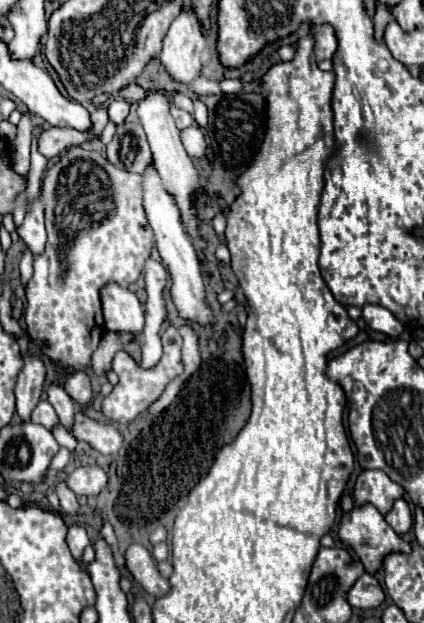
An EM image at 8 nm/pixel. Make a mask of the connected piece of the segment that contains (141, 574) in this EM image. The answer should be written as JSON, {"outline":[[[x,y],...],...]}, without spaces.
{"outline":[[[130,544],[124,558],[126,558],[126,568],[132,572],[134,580],[142,586],[144,592],[148,592],[154,598],[160,598],[170,592],[168,580],[160,576],[158,568],[152,562],[150,552],[144,546]]]}

